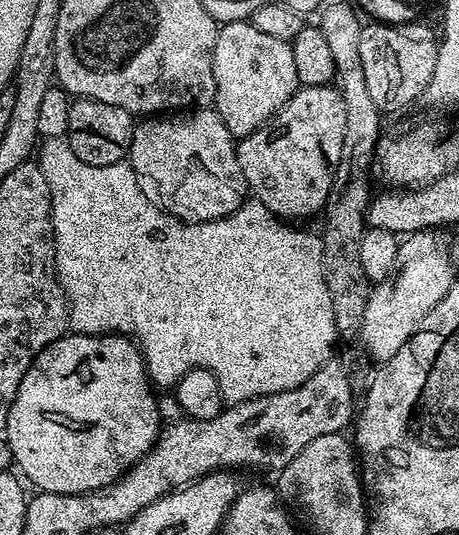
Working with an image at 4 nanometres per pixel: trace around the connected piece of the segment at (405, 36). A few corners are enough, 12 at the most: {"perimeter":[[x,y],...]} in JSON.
{"perimeter":[[367,22],[365,86],[379,111],[422,97],[436,33],[418,22]]}

